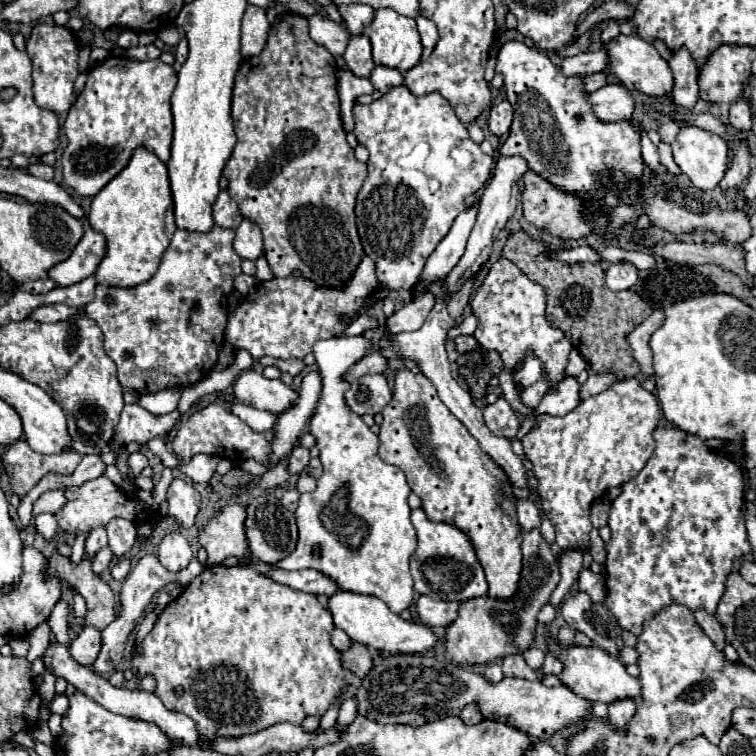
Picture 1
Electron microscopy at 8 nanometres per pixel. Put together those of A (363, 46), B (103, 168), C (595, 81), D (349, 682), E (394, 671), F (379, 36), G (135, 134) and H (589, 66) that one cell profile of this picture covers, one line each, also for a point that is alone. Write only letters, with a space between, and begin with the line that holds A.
A
B G
C
D
E
F
H

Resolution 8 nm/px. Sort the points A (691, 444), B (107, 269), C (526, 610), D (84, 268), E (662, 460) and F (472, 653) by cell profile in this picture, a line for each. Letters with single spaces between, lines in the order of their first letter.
A E
B
C F
D

